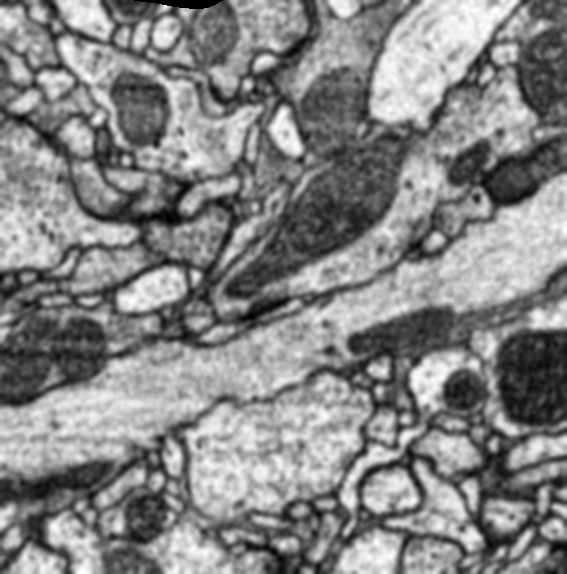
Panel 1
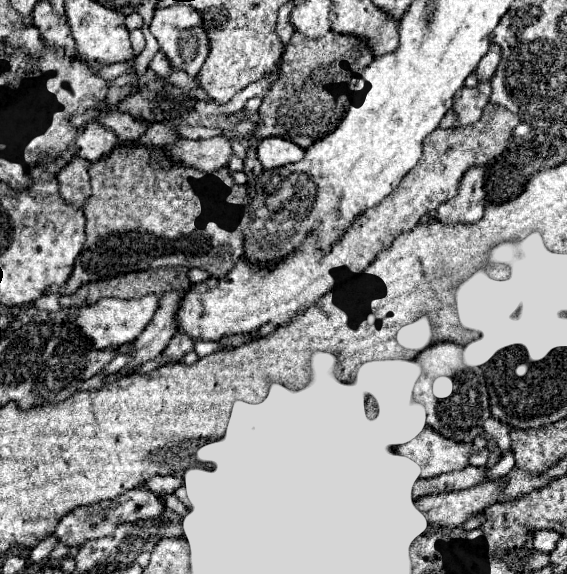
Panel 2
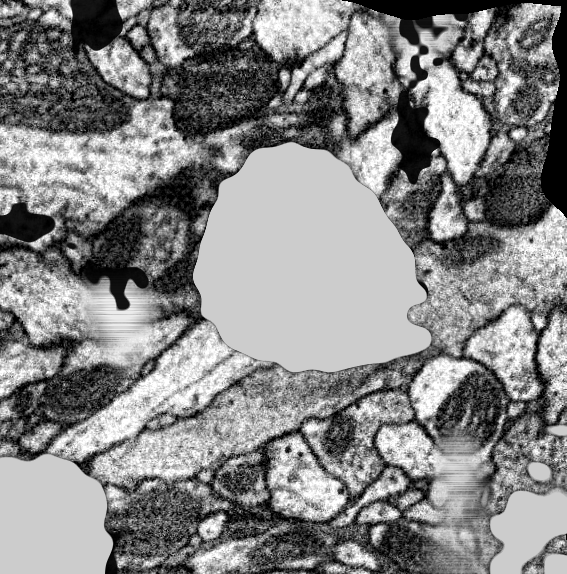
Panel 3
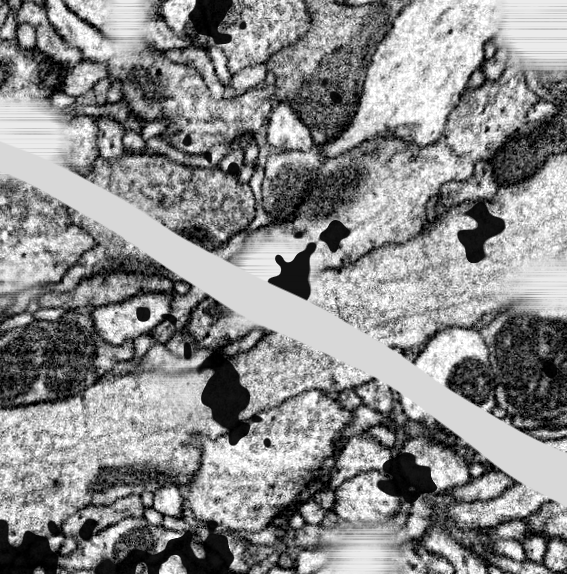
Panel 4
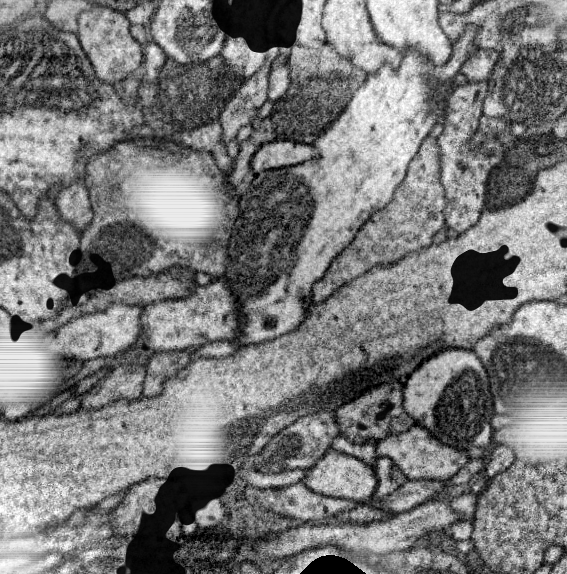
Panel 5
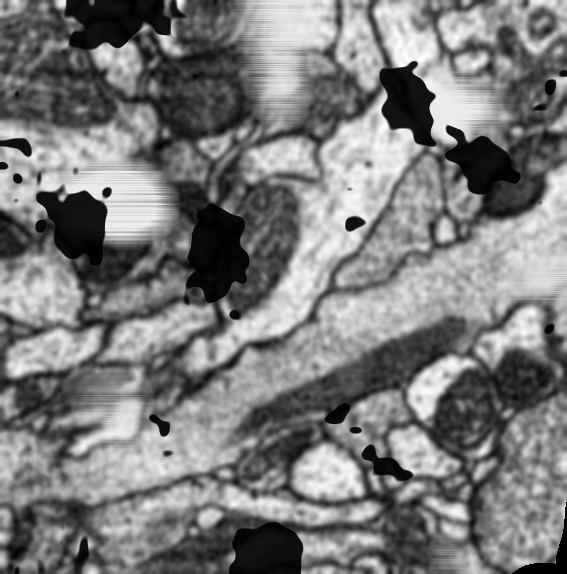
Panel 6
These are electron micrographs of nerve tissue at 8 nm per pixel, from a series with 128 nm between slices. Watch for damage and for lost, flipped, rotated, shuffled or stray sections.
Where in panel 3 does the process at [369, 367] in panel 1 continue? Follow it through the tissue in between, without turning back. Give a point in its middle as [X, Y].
[344, 444]

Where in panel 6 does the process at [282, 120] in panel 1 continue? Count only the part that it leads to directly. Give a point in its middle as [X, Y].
[293, 154]

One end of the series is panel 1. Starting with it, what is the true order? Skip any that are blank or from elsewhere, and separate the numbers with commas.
1, 4, 2, 5, 6, 3

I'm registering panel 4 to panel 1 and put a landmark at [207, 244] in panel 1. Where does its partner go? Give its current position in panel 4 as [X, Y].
[215, 230]

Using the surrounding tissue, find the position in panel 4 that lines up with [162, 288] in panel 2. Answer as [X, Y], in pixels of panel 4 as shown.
[155, 302]

